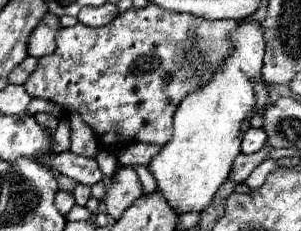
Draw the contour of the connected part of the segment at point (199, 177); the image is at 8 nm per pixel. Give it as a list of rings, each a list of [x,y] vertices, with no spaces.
[[[241,19],[237,21],[237,27],[229,33],[233,51],[229,57],[219,65],[215,75],[201,85],[195,93],[189,93],[177,107],[173,115],[173,137],[169,143],[165,143],[163,151],[153,157],[149,163],[149,171],[157,179],[157,191],[163,193],[167,203],[177,209],[179,213],[187,211],[203,211],[217,193],[219,185],[229,177],[233,159],[241,153],[241,141],[247,129],[251,127],[253,115],[261,113],[269,101],[267,97],[267,85],[261,79],[261,67],[263,67],[263,55],[265,55],[265,39],[263,39],[263,25],[257,21]]]

